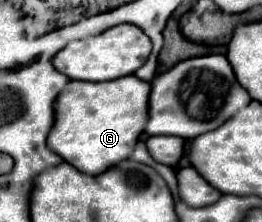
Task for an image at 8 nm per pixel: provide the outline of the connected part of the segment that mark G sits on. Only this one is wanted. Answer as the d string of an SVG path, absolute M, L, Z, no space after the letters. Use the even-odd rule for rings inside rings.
M135 75L119 77L113 81L69 81L61 95L55 101L55 123L49 131L49 149L57 153L63 161L71 163L75 169L87 175L99 175L103 169L109 169L121 159L127 159L143 131L143 125L147 121L147 101L149 101L149 89L151 85L147 81L137 79Z

